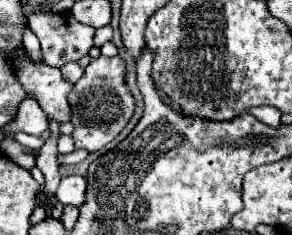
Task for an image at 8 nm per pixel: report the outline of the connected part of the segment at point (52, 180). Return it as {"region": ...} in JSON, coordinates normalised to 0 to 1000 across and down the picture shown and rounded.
{"region":[[[195,519],[168,523],[175,574],[168,596],[154,604],[154,621],[140,630],[140,655],[127,672],[127,706],[140,715],[147,749],[154,749],[154,826],[175,834],[209,766],[202,740],[202,698],[195,698],[195,587],[202,587],[202,528]]]}

